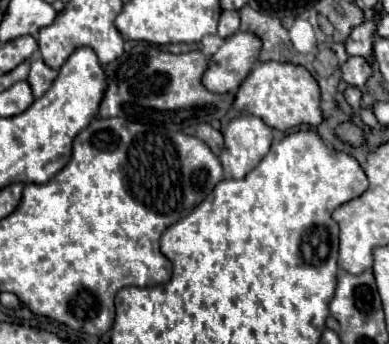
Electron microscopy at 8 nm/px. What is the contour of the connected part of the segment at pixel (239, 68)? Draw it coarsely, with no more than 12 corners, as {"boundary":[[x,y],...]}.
{"boundary":[[233,34],[213,54],[201,84],[235,94],[261,44]]}

